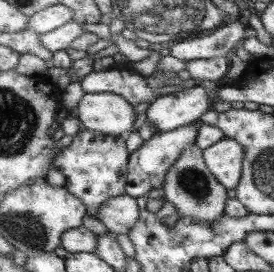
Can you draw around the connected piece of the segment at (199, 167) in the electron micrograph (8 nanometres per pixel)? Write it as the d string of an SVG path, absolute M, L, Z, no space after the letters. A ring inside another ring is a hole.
M197 145L183 149L165 173L160 188L177 209L178 215L193 218L199 224L211 224L213 219L221 218L227 195L226 188L209 172L203 160L203 151Z

